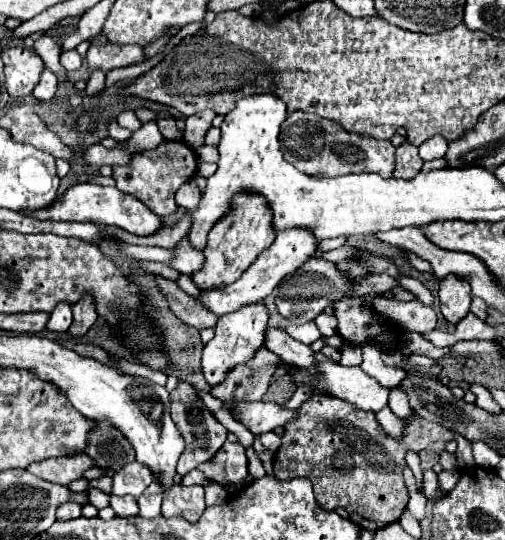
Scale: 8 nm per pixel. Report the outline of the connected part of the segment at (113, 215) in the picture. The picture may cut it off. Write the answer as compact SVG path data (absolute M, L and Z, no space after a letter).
M77 183L69 187L53 207L45 207L45 211L19 211L21 215L41 219L41 221L85 221L85 223L103 223L103 225L117 225L133 235L149 237L159 231L161 219L149 211L139 199L133 195L121 193L117 187L101 187L101 185L91 185L91 183Z

